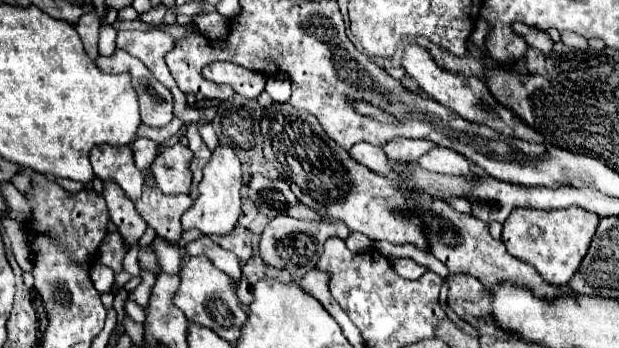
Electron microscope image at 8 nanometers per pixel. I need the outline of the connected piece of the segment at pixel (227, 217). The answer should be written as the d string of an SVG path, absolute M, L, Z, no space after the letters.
M217 145L215 151L211 153L209 163L203 167L203 179L199 185L199 199L193 203L193 207L181 217L183 229L201 229L205 235L223 235L229 233L239 219L239 209L241 209L241 191L243 187L243 171L241 171L241 161L235 155L235 151L229 145Z

